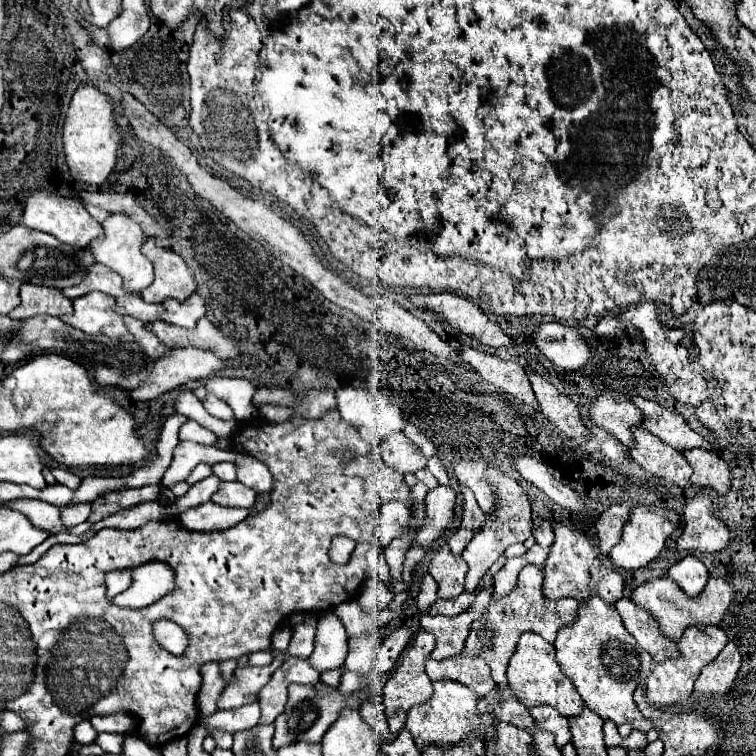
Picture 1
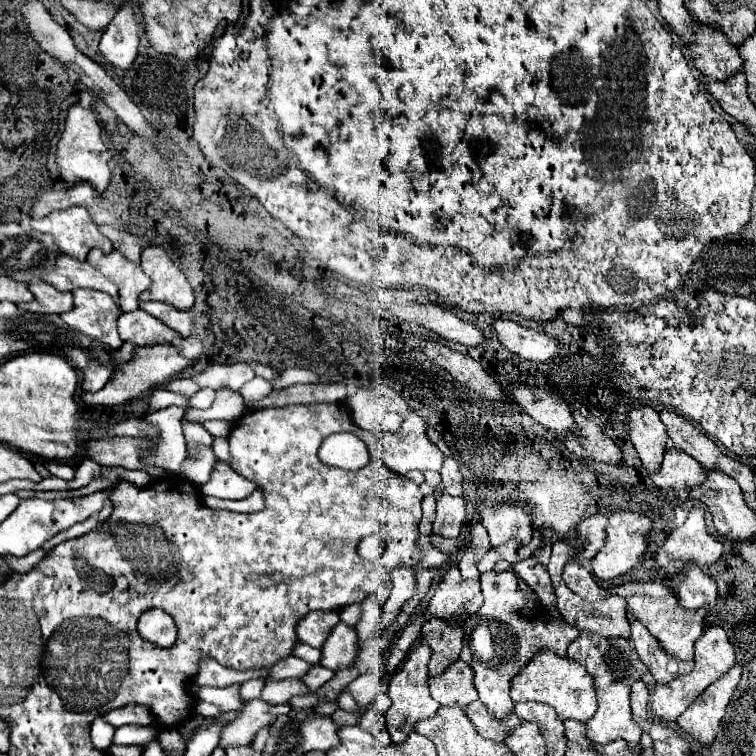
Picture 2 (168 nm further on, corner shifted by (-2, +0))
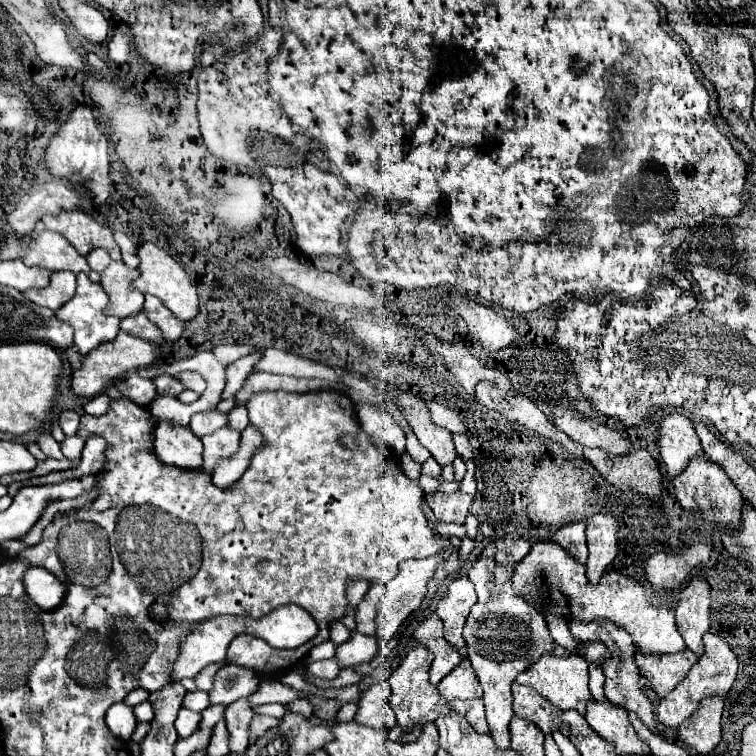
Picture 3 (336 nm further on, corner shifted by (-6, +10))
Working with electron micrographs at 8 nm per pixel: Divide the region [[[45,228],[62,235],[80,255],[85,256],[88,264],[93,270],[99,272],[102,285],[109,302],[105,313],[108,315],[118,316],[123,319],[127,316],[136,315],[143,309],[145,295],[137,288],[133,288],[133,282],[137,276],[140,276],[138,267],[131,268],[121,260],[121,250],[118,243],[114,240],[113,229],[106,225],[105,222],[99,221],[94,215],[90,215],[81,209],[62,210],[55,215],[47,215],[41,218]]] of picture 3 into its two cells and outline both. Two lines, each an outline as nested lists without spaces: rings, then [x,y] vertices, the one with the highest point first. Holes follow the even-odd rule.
[[[81,209],[62,210],[55,215],[41,218],[45,228],[62,235],[80,255],[87,256],[93,248],[104,248],[116,261],[121,250],[114,240],[113,229]]]
[[[93,248],[85,257],[90,267],[99,272],[99,284],[108,294],[106,314],[123,319],[143,309],[145,295],[133,288],[134,280],[141,274],[138,267],[131,268],[121,259],[112,259],[104,248]]]

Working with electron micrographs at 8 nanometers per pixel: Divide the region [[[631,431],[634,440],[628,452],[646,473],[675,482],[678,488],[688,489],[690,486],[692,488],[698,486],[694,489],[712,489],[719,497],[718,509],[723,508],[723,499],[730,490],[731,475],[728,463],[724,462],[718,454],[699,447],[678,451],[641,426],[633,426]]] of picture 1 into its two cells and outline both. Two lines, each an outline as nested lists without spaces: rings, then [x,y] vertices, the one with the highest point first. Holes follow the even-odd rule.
[[[633,426],[633,446],[629,454],[646,473],[675,482],[678,488],[690,488],[692,467],[682,451],[665,444],[641,426]]]
[[[691,448],[682,450],[682,455],[692,467],[689,483],[698,486],[694,489],[708,488],[714,490],[719,497],[718,509],[723,508],[725,495],[730,490],[731,475],[728,463],[724,462],[718,454],[704,448]]]

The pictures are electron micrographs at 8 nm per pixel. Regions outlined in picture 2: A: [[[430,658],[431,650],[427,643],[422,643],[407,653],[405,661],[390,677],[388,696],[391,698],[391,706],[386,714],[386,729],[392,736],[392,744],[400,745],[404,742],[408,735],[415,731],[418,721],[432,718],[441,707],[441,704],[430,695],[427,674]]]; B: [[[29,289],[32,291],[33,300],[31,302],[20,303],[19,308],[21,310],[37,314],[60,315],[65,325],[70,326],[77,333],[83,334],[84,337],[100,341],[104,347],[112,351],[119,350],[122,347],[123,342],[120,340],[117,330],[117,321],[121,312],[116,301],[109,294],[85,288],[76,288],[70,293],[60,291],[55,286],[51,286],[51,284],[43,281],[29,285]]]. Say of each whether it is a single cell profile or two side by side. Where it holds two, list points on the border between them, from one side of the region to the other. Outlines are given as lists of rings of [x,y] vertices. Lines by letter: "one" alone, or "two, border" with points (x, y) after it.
A: one
B: two, border (71, 293), (72, 306), (60, 315)

